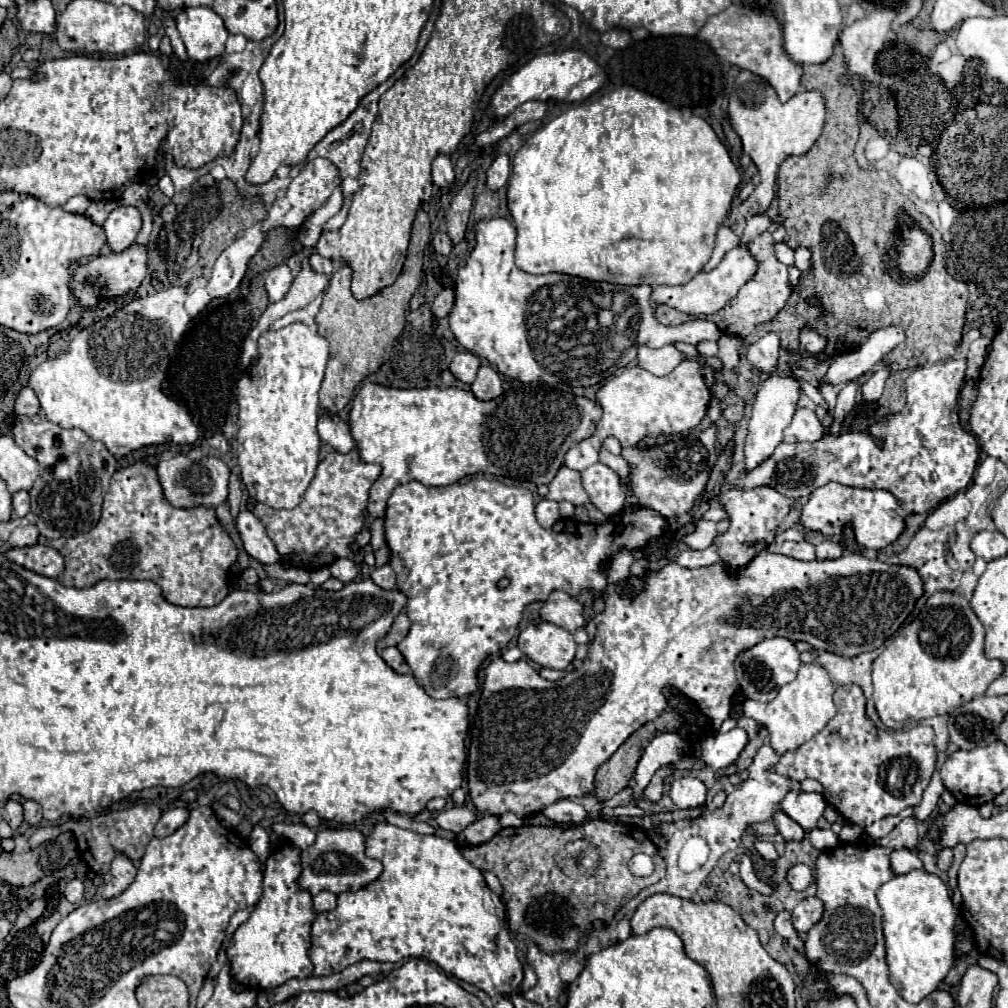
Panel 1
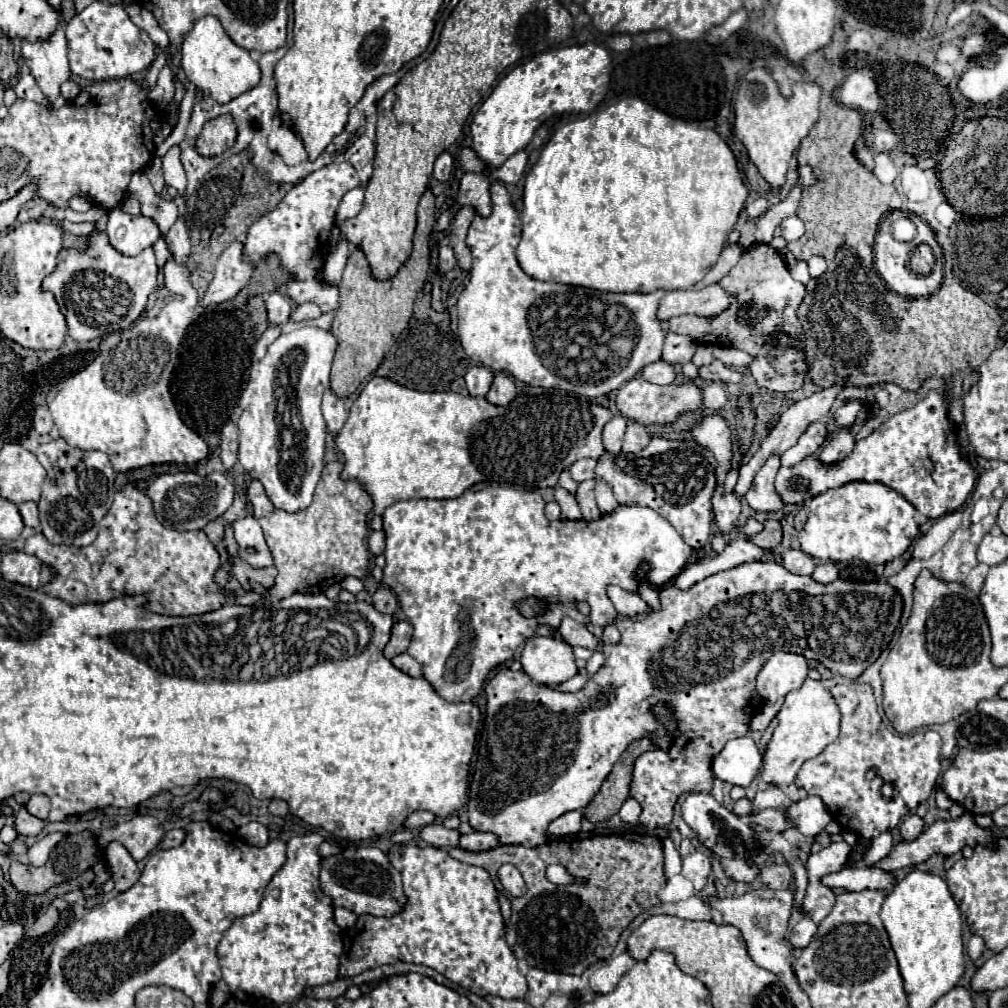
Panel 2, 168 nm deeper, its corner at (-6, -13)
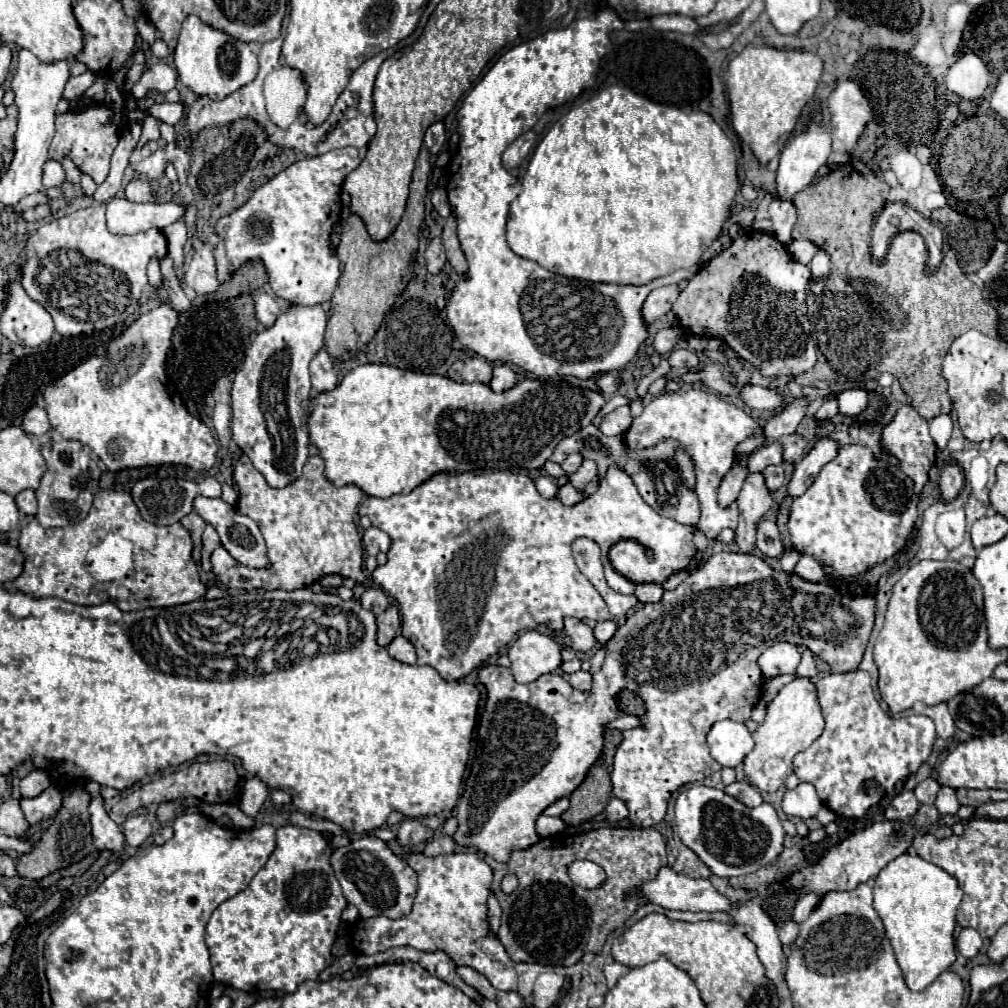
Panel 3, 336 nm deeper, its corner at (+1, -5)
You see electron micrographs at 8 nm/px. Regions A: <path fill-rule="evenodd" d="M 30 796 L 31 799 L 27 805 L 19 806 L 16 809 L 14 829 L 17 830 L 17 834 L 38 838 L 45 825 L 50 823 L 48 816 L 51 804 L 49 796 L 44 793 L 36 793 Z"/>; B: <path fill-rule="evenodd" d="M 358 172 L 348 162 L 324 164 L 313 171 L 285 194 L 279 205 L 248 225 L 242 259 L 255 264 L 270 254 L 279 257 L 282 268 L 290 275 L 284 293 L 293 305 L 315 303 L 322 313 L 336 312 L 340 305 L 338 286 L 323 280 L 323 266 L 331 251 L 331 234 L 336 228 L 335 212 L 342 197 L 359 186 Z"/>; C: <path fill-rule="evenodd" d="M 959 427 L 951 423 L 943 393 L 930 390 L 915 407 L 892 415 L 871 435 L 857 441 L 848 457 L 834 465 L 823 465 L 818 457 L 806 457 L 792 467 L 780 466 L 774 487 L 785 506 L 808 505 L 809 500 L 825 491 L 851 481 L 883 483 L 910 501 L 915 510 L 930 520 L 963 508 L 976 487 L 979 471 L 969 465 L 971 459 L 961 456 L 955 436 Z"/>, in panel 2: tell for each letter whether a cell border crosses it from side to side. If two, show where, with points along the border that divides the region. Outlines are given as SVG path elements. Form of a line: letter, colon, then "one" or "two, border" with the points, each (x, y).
A: two, border (23, 806), (32, 814), (47, 819)
B: one
C: one

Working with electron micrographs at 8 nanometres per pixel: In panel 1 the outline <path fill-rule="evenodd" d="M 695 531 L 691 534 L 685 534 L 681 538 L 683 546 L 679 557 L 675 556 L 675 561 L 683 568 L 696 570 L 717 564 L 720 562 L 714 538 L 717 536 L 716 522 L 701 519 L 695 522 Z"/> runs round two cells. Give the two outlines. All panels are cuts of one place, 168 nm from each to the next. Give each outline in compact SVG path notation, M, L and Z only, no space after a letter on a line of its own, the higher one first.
M701 519L696 521L695 524L695 531L691 534L685 534L681 538L681 546L694 551L705 550L713 545L714 538L718 534L716 522Z
M714 543L705 550L694 551L688 548L683 548L681 550L685 552L681 552L679 557L675 556L674 559L677 561L677 564L680 564L680 566L683 566L683 568L696 570L697 568L711 566L712 564L717 564L717 562L720 562L716 544Z

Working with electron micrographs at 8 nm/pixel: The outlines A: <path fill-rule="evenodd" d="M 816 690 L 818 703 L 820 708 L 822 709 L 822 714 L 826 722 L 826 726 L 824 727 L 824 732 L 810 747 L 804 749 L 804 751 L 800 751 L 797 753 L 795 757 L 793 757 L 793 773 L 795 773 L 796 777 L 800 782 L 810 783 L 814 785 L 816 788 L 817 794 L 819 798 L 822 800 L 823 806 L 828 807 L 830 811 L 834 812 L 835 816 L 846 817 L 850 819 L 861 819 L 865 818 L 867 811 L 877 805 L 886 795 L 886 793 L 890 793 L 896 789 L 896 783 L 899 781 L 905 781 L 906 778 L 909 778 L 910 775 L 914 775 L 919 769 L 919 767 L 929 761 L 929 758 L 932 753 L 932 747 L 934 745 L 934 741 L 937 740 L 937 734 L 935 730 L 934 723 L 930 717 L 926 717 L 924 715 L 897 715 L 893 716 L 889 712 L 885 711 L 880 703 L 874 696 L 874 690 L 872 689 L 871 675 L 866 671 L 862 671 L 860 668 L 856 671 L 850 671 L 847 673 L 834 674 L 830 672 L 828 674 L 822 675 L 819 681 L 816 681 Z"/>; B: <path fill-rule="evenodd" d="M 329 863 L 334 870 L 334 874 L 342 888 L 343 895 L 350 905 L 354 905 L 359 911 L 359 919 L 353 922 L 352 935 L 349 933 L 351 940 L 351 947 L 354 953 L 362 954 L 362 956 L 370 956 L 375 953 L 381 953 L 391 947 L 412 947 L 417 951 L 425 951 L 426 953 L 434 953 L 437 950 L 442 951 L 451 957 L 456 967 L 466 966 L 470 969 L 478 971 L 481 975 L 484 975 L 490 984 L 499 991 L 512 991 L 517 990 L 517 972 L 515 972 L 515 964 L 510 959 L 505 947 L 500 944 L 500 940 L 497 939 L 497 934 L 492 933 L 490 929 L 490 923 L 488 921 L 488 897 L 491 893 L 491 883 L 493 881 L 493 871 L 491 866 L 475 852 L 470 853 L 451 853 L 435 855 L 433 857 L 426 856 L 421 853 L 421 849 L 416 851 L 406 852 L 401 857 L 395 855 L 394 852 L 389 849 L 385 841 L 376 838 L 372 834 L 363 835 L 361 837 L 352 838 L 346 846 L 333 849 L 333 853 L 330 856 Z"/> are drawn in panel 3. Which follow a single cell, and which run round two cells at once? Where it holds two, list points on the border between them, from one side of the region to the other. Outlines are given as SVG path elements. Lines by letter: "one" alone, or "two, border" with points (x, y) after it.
A: one
B: two, border (401, 857), (416, 876), (411, 909), (397, 918), (382, 914), (359, 918)

